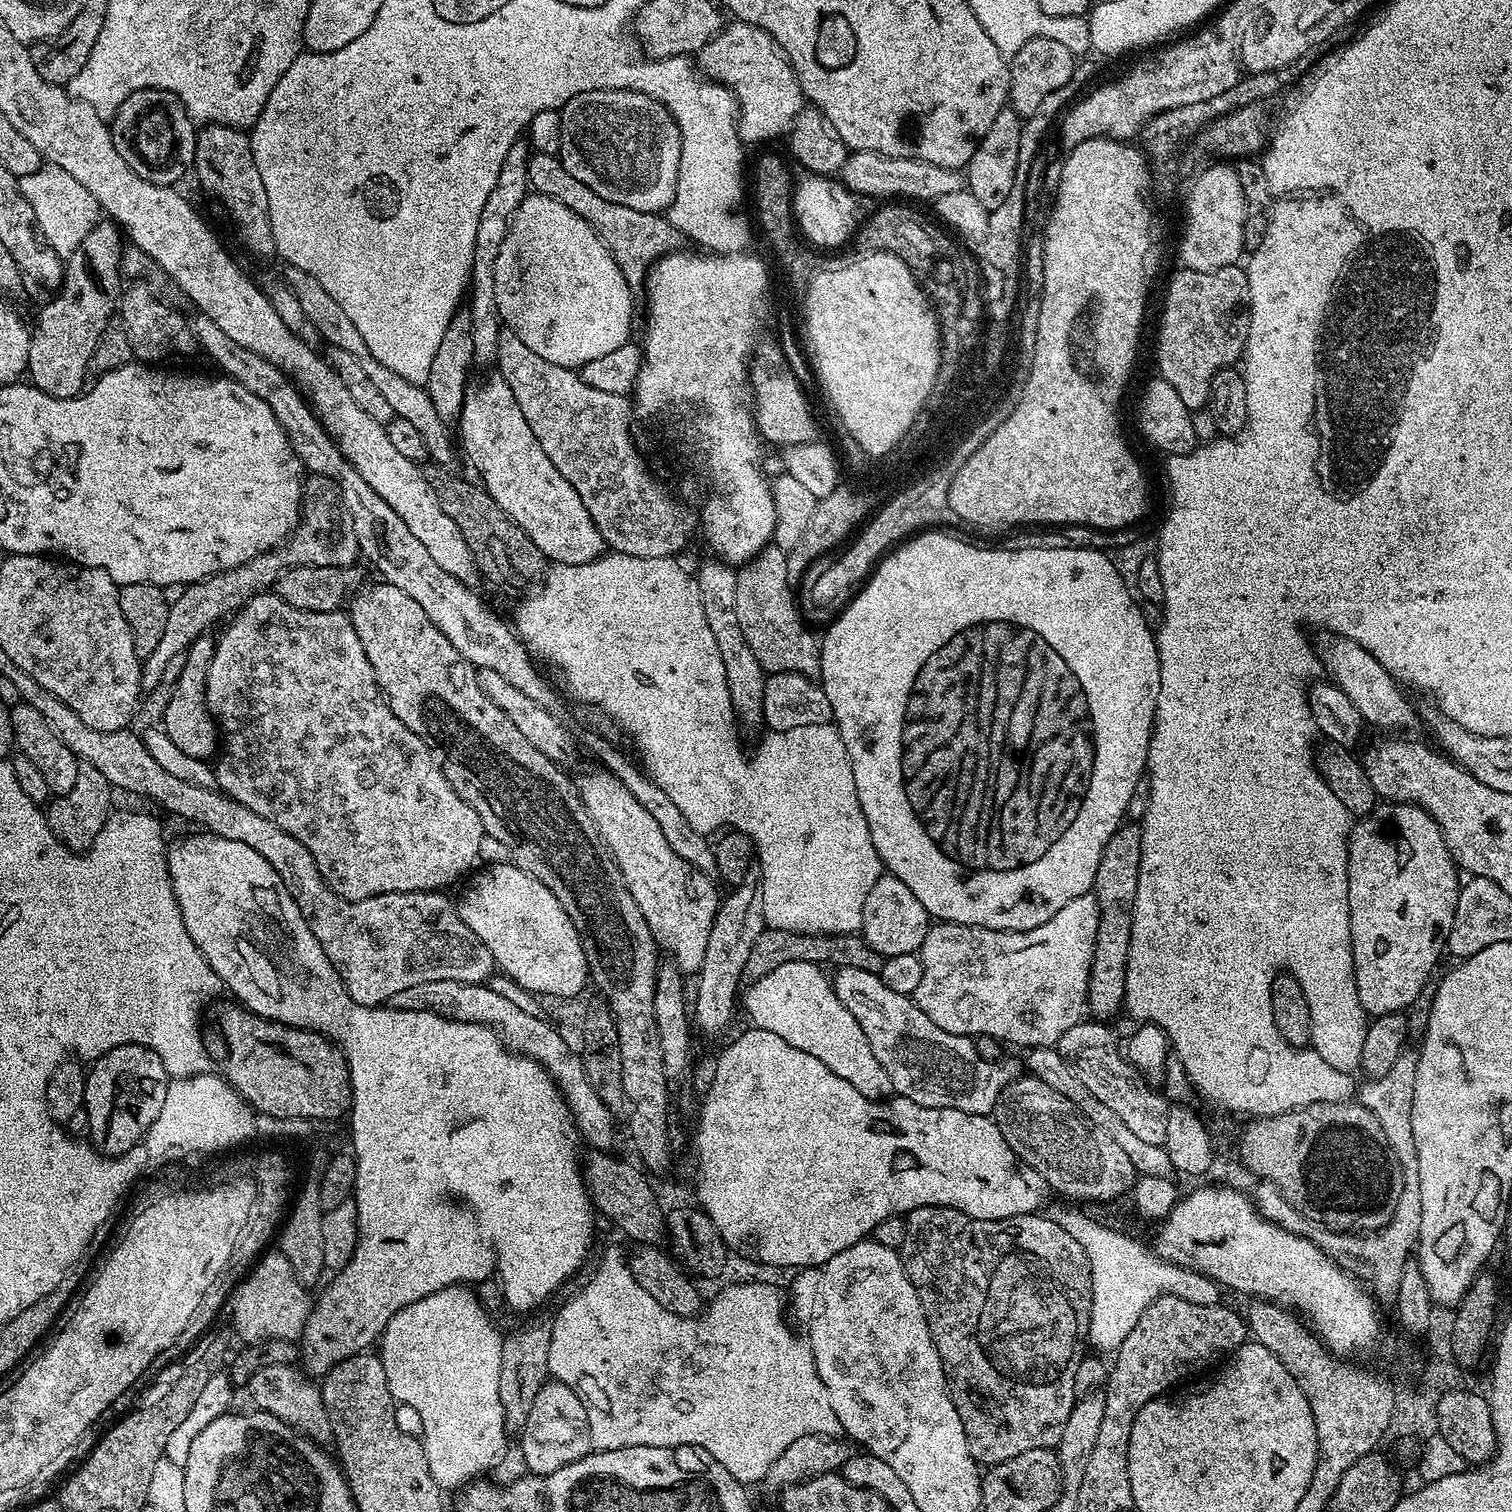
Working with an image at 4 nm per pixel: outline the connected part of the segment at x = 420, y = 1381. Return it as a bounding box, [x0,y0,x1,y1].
[378,1286,509,1490]

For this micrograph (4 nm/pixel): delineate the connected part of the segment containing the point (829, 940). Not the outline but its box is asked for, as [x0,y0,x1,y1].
[743,927,885,986]

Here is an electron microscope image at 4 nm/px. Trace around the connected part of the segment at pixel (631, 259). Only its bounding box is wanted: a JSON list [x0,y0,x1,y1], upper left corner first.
[528,152,682,290]

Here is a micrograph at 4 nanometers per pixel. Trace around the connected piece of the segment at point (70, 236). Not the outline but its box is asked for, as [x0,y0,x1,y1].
[19,165,102,258]

